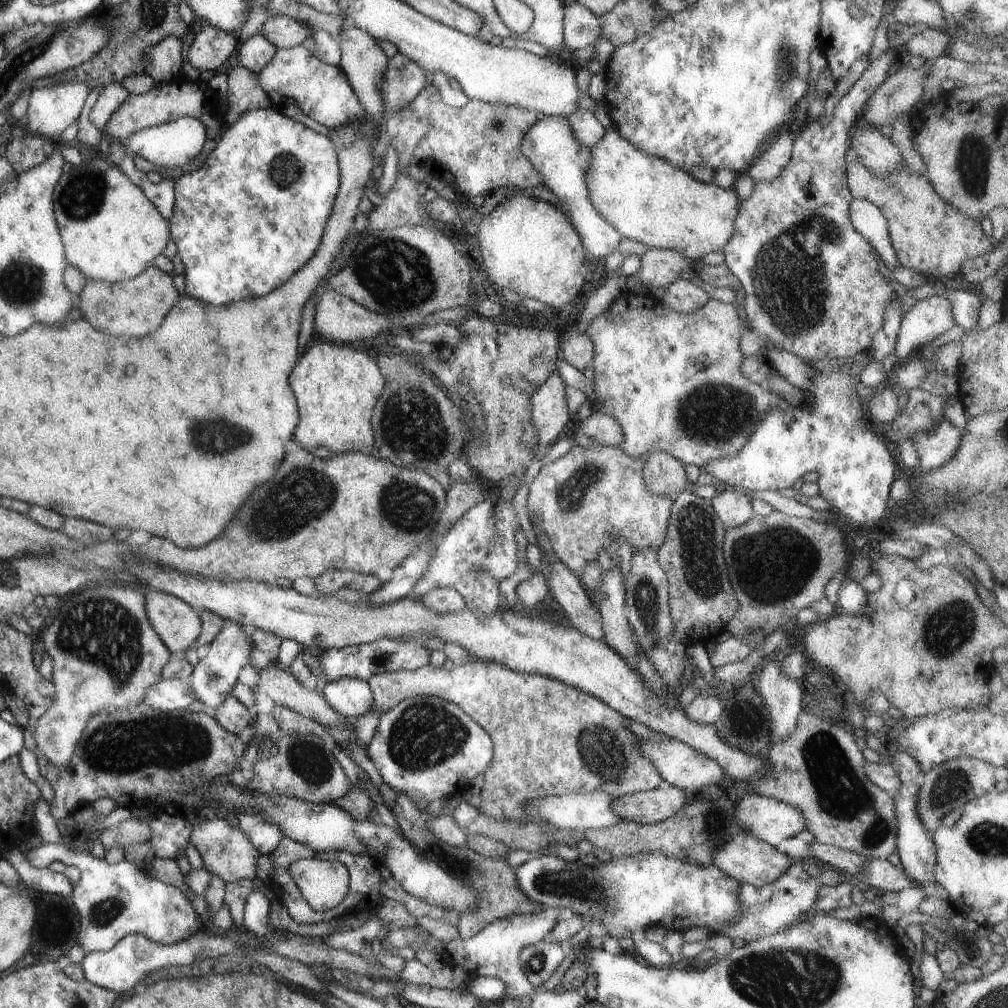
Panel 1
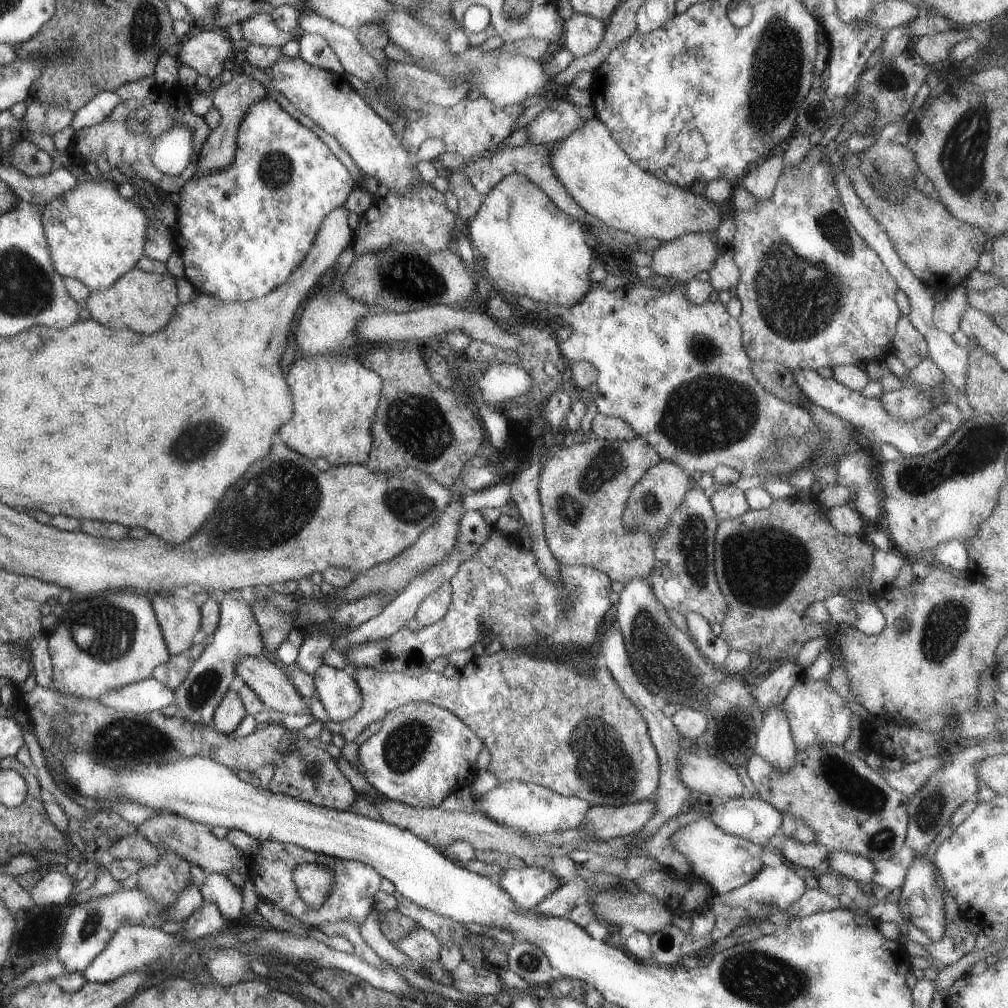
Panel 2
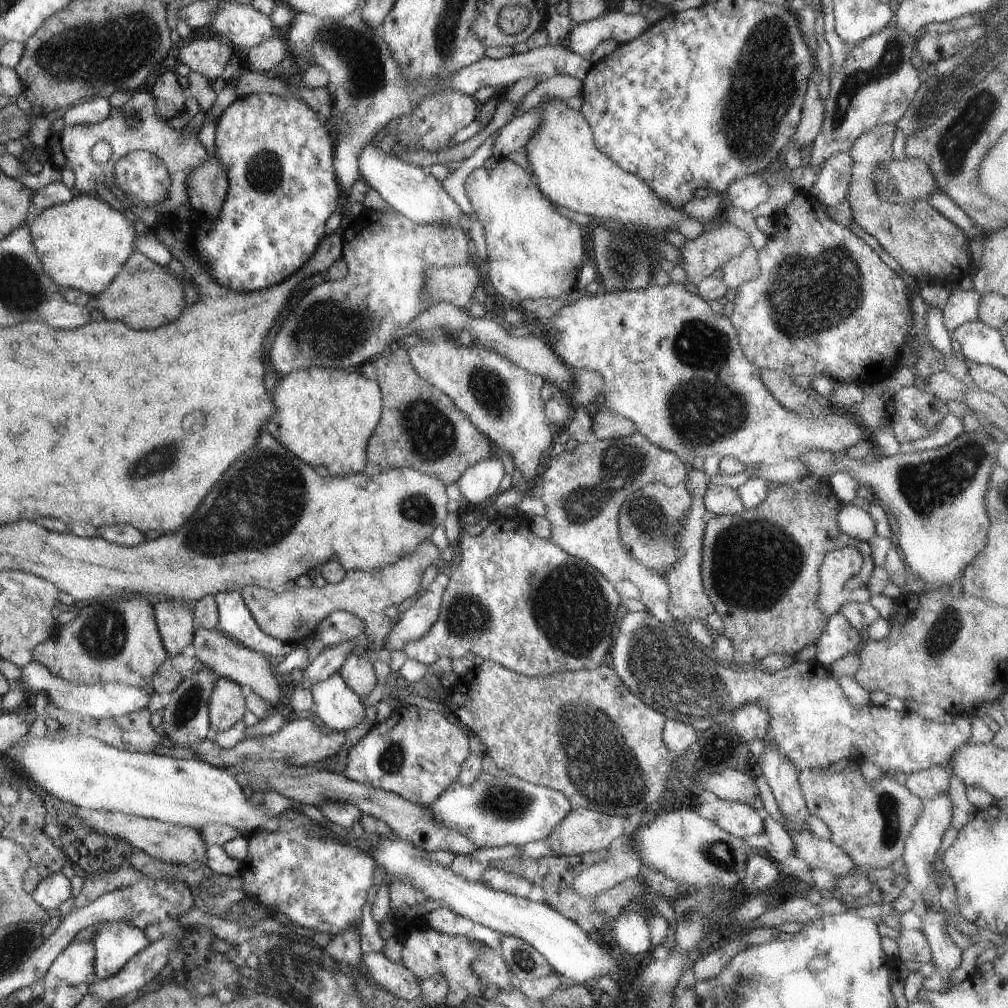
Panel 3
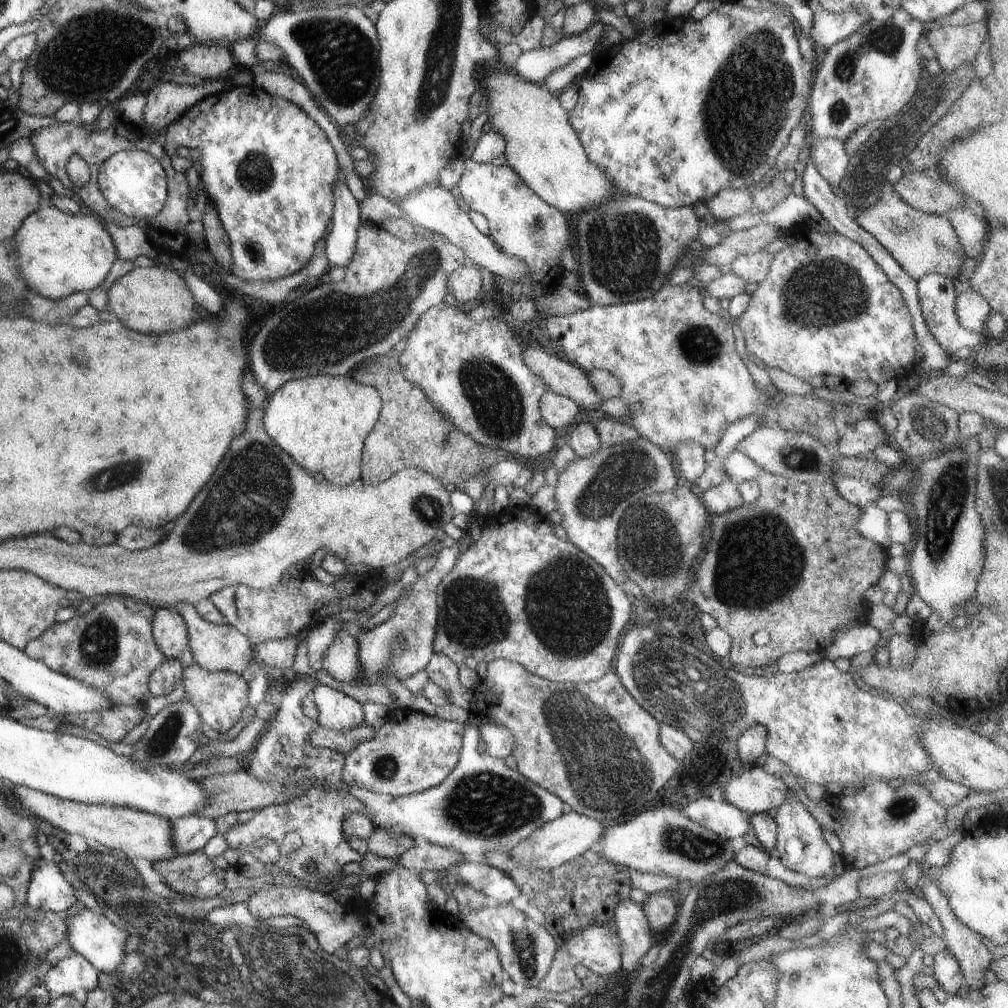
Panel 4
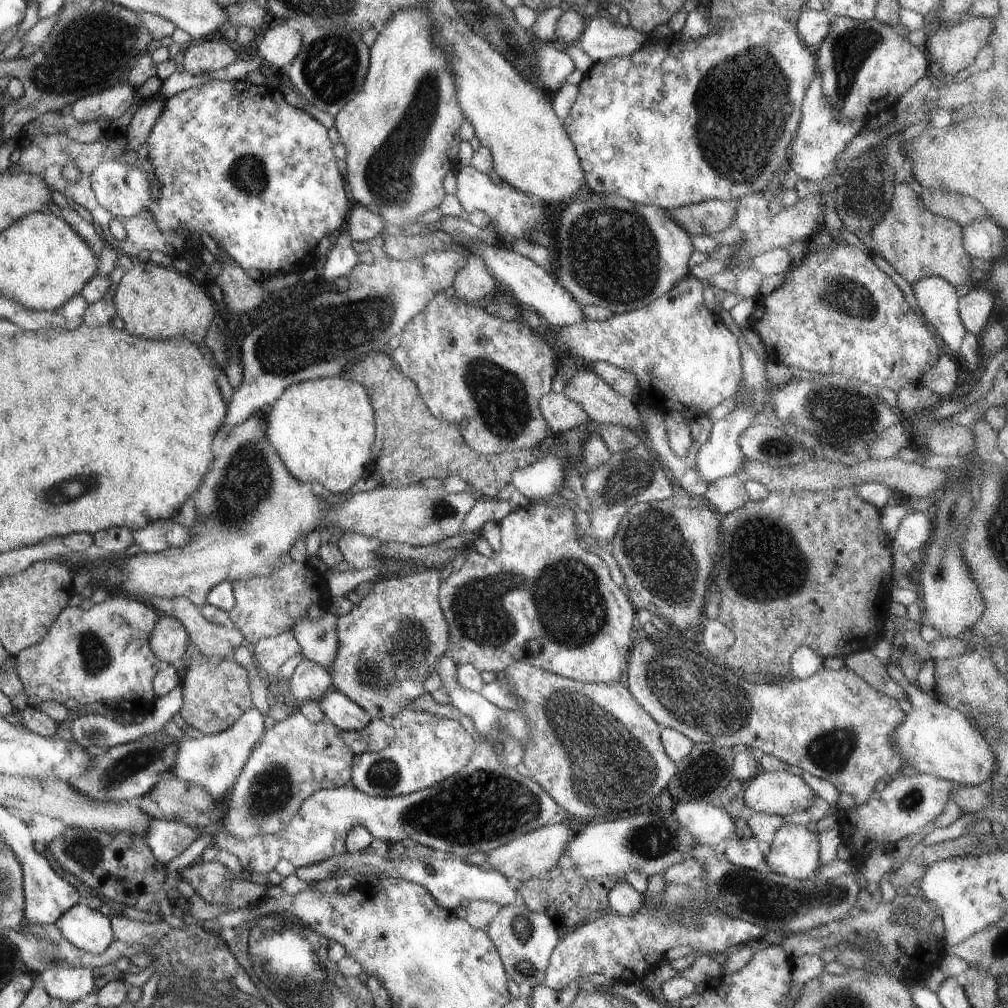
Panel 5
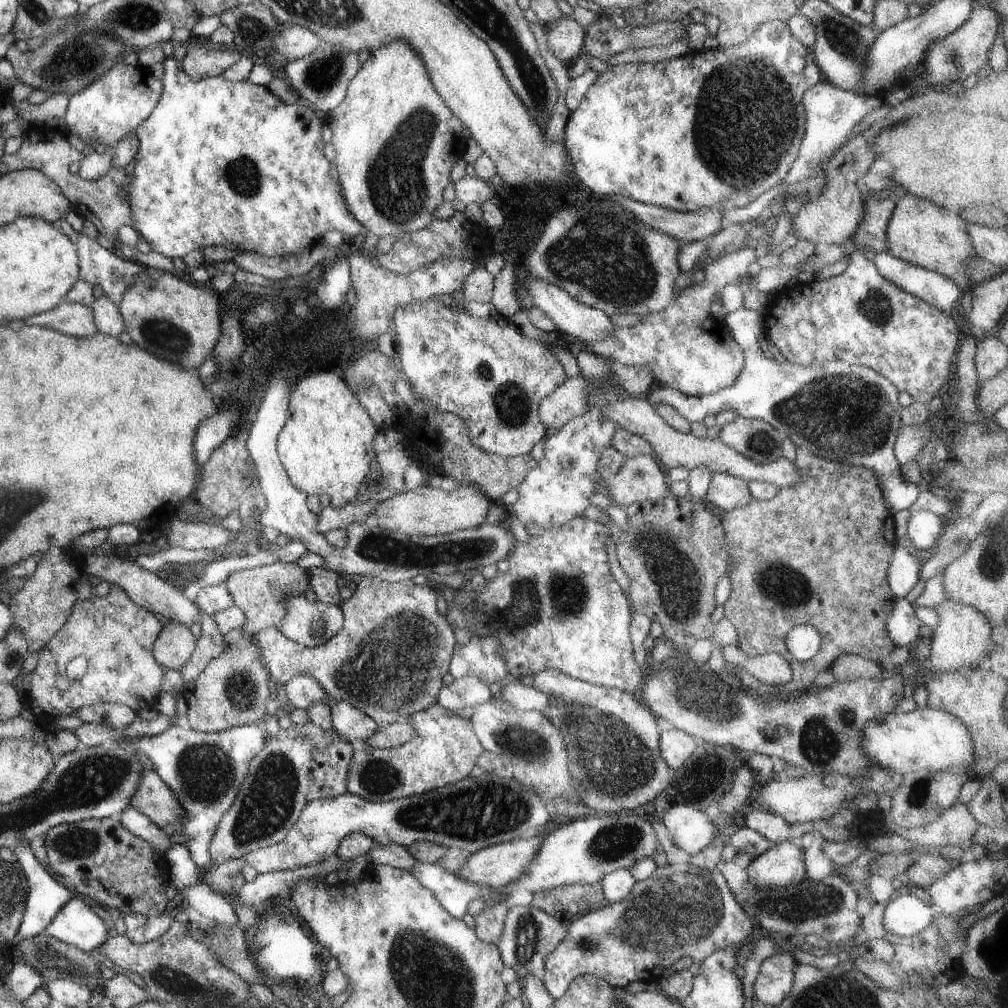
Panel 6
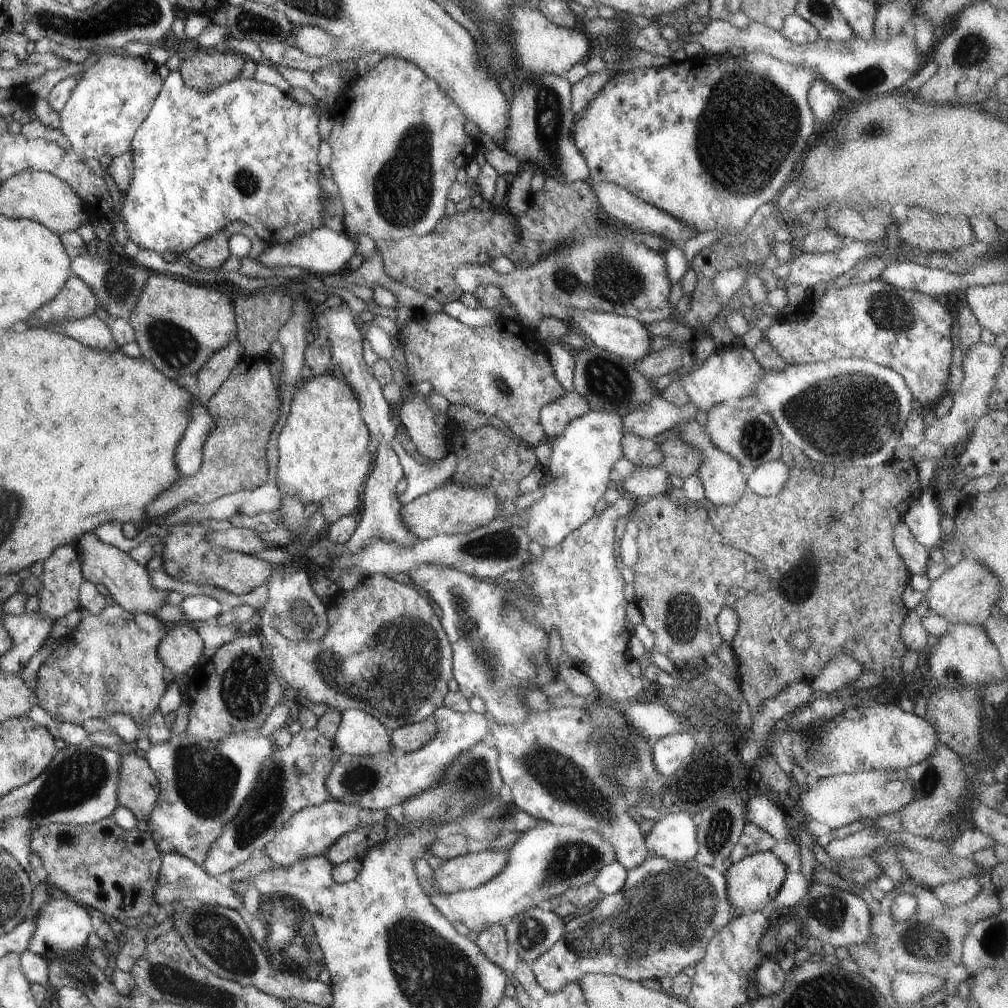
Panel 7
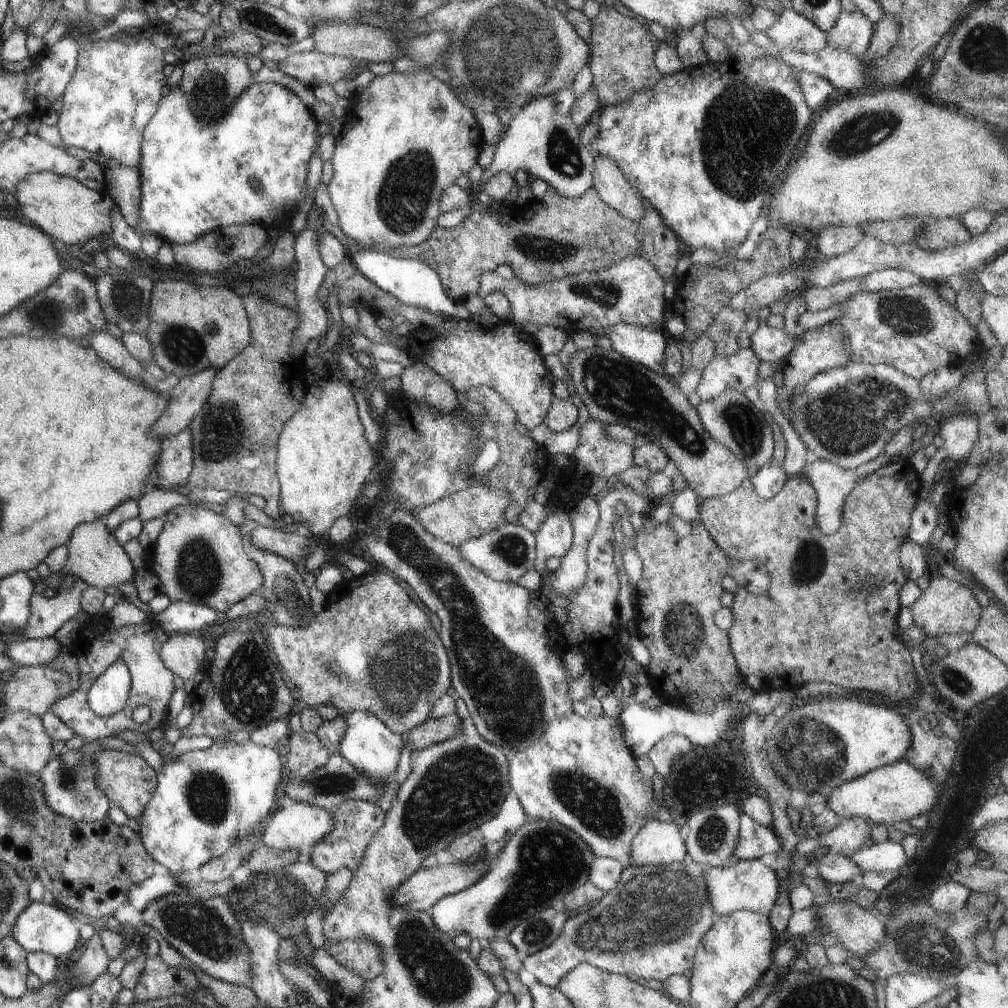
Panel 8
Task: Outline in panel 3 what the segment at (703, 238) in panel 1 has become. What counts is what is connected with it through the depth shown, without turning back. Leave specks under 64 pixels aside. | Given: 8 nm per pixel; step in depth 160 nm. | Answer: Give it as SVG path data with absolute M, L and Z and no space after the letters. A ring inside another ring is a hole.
M544 99L530 110L536 111L540 123L521 149L526 153L527 166L540 193L551 204L623 227L646 228L656 235L675 230L692 239L702 233L702 223L683 214L681 207L660 201L638 176L622 171L607 155L600 153L579 111L571 110L557 99Z

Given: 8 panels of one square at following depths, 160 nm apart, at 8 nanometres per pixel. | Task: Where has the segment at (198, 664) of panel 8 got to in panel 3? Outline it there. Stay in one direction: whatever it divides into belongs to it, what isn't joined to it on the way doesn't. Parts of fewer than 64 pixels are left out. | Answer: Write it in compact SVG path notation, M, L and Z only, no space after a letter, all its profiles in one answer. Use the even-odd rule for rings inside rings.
M161 599L152 609L165 652L169 657L179 654L192 641L191 614L177 599Z

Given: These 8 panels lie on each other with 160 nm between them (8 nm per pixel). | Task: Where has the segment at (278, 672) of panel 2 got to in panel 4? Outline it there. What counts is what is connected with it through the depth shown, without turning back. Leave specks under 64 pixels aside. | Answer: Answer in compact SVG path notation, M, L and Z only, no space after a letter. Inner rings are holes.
M178 603L172 608L179 612L186 626L188 634L187 649L191 651L193 663L208 671L226 670L227 672L234 672L246 677L246 667L250 657L252 662L254 658L253 653L250 653L250 642L240 628L227 622L222 625L216 625L204 621L192 605L187 603Z

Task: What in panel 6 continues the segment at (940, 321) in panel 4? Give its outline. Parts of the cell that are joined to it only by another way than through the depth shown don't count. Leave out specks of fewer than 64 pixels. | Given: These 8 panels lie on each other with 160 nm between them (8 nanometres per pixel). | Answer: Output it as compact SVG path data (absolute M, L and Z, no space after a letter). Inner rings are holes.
M875 252L871 260L882 278L945 314L949 315L956 301L963 296L962 288L937 272L911 266L885 252Z

